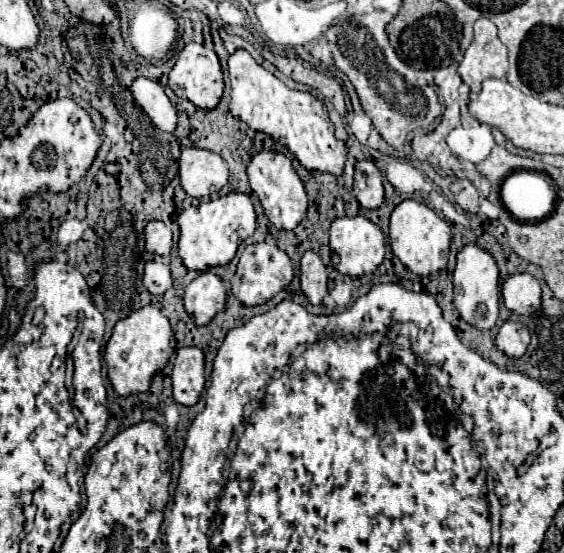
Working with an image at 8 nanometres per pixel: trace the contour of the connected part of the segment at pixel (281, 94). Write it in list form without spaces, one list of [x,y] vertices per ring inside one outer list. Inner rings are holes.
[[[236,50],[228,60],[232,82],[230,112],[256,132],[264,132],[278,144],[286,146],[306,170],[328,172],[340,176],[346,162],[346,146],[336,140],[334,126],[328,118],[326,106],[310,92],[286,88],[274,74],[264,70],[246,50]]]

